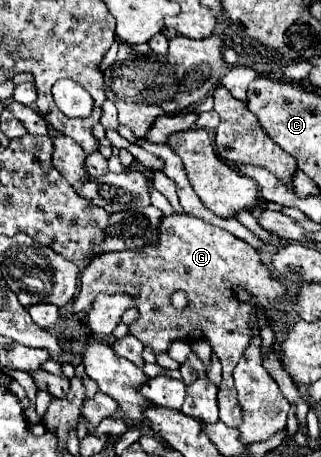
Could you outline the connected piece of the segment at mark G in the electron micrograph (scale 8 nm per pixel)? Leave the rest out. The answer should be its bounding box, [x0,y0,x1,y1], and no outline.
[73,213,291,427]

